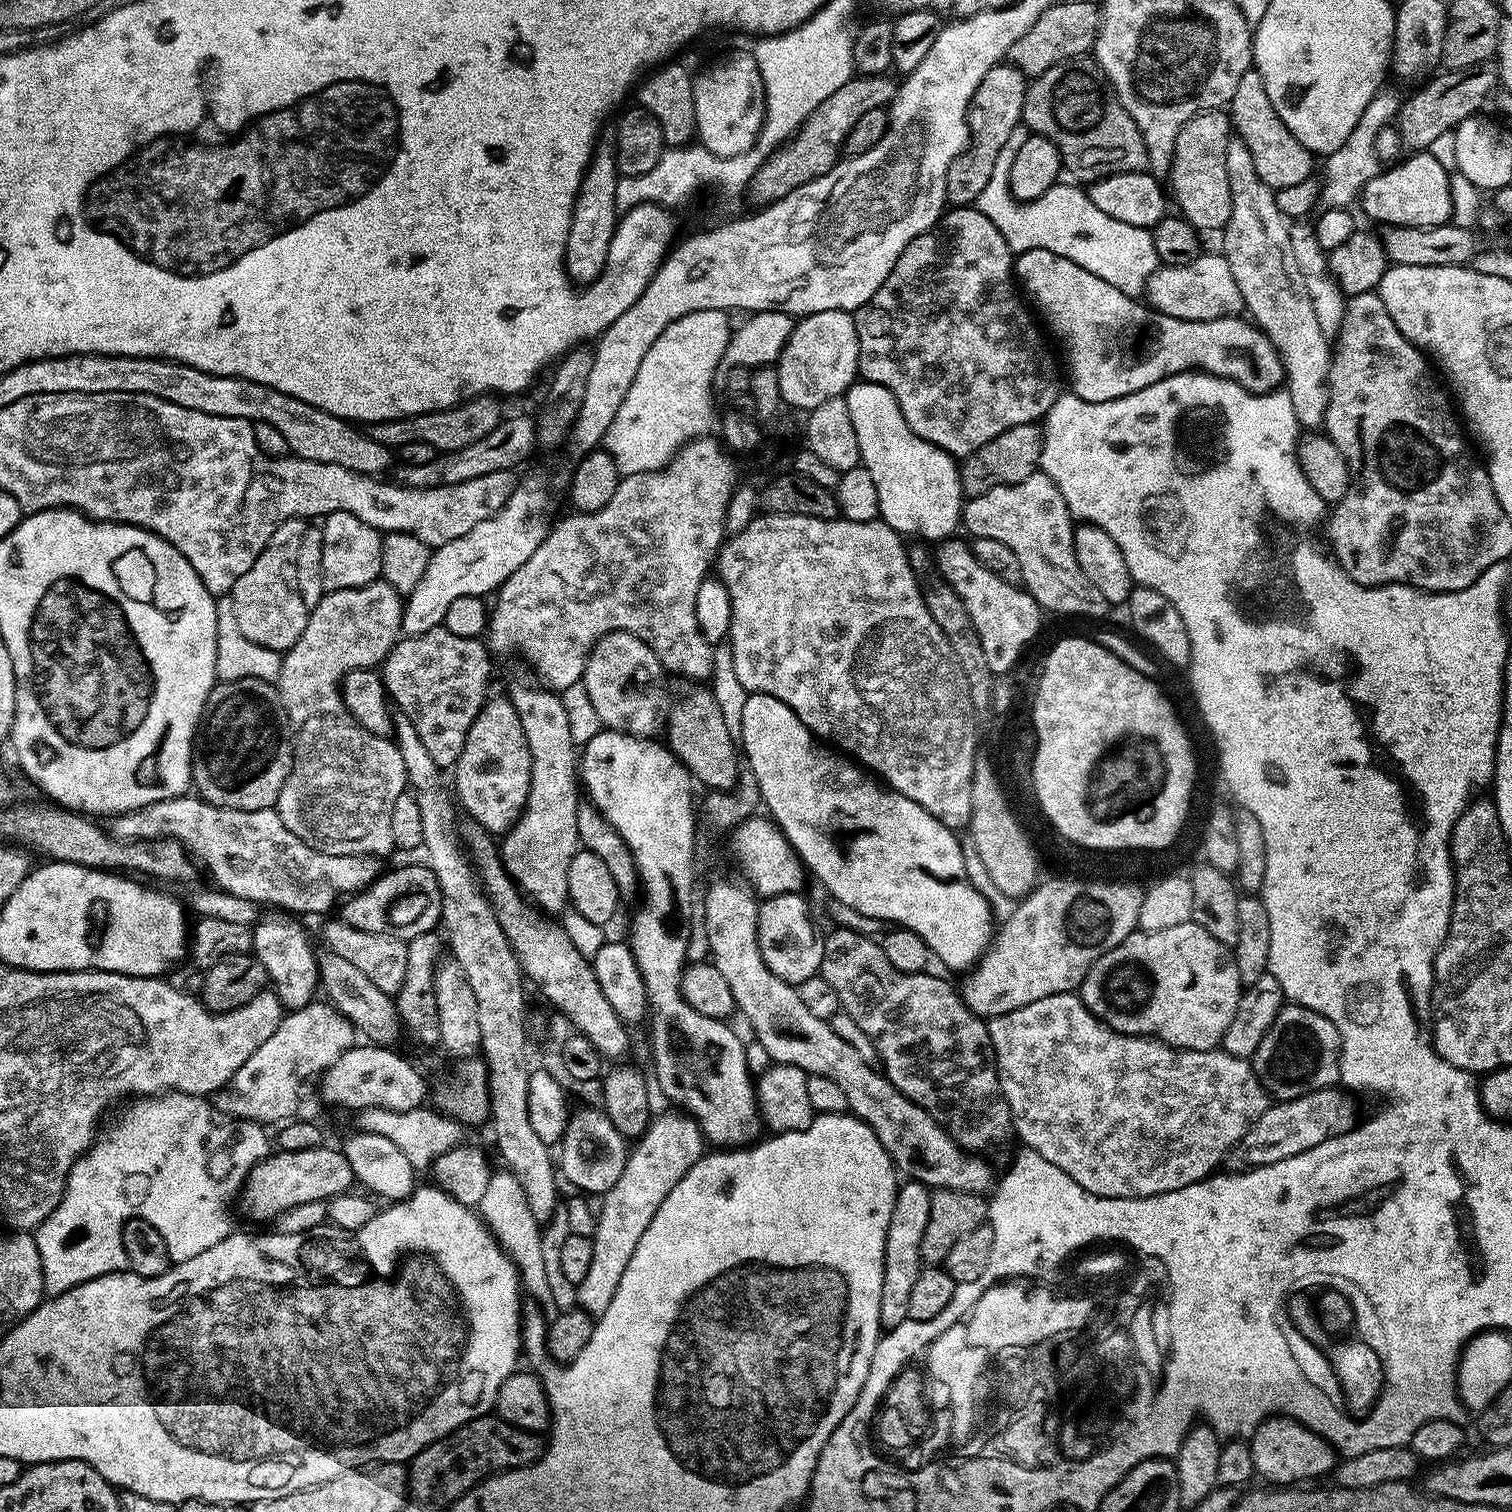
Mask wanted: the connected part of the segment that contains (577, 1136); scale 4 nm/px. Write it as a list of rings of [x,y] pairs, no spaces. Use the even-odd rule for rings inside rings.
[[[599,1107],[584,1108],[581,1112],[573,1111],[568,1118],[564,1138],[558,1145],[558,1168],[563,1179],[582,1182],[588,1188],[593,1188],[597,1194],[611,1190],[611,1187],[621,1178],[626,1168],[630,1153],[626,1138],[618,1130],[614,1130],[614,1122]]]

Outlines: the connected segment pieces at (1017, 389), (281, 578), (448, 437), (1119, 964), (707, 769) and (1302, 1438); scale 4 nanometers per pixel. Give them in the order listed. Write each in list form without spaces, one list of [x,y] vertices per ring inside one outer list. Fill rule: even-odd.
[[[956,206],[945,211],[930,231],[918,234],[918,238],[914,238],[914,242],[910,242],[910,246],[902,250],[886,282],[882,282],[882,286],[878,286],[873,296],[861,308],[856,309],[854,319],[858,334],[859,379],[884,386],[897,400],[910,430],[955,458],[973,456],[979,448],[986,446],[986,442],[990,442],[990,438],[998,438],[1002,430],[1043,421],[1056,399],[1062,395],[1062,372],[1061,369],[1060,372],[1056,369],[1056,360],[1052,357],[1051,350],[1044,345],[1045,333],[1041,325],[1034,319],[1029,305],[1022,296],[1020,301],[1019,295],[1021,296],[1021,293],[1014,283],[1014,253],[1009,250],[1006,238],[1002,238],[998,226],[994,226],[994,222],[990,222],[990,218],[986,218],[986,214],[982,214],[975,206]]]
[[[300,518],[282,522],[282,526],[274,530],[262,554],[258,554],[254,566],[234,582],[230,593],[234,618],[238,618],[238,630],[242,630],[250,642],[258,642],[258,646],[266,646],[281,654],[302,638],[310,611],[310,604],[304,601],[305,593],[297,587],[295,580],[295,559],[305,529],[305,521]]]
[[[473,398],[454,408],[447,408],[441,412],[427,412],[421,416],[407,416],[401,420],[387,420],[377,424],[369,424],[367,435],[391,450],[399,450],[404,443],[426,442],[435,445],[437,453],[457,452],[490,434],[494,426],[498,426],[502,419],[500,404],[496,398]]]
[[[1194,922],[1170,926],[1170,930],[1154,930],[1129,934],[1109,952],[1097,955],[1092,969],[1080,983],[1078,995],[1100,1021],[1127,1036],[1150,1036],[1171,1048],[1210,1050],[1220,1048],[1230,1022],[1240,1005],[1242,985],[1233,949],[1218,942],[1214,934],[1202,930]]]
[[[711,687],[692,688],[681,694],[677,704],[675,701],[669,707],[666,713],[666,743],[683,762],[693,781],[699,787],[701,784],[704,790],[724,790],[737,781],[738,742],[726,730],[721,707],[715,701]]]
[[[1275,1415],[1259,1424],[1250,1437],[1250,1447],[1256,1476],[1273,1480],[1276,1486],[1296,1486],[1299,1480],[1312,1480],[1333,1471],[1338,1464],[1338,1453],[1327,1440],[1310,1431],[1299,1420]]]

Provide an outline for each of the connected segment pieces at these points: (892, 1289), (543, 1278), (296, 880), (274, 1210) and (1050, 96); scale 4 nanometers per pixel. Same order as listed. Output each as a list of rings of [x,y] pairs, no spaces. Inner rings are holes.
[[[916,1180],[901,1183],[896,1190],[894,1214],[886,1234],[886,1254],[884,1255],[884,1273],[882,1274],[882,1306],[880,1307],[881,1329],[896,1328],[908,1319],[910,1294],[914,1294],[914,1282],[922,1270],[920,1247],[922,1234],[926,1234],[926,1224],[930,1222],[930,1202],[932,1192],[927,1184]]]
[[[507,1170],[493,1171],[489,1178],[489,1186],[486,1187],[486,1194],[478,1205],[478,1215],[484,1221],[485,1228],[491,1232],[492,1237],[499,1242],[500,1247],[507,1252],[512,1263],[516,1265],[522,1279],[522,1288],[528,1292],[531,1299],[540,1308],[545,1321],[551,1322],[558,1318],[562,1311],[562,1304],[556,1301],[552,1293],[552,1280],[548,1277],[548,1264],[544,1261],[544,1244],[540,1241],[541,1223],[536,1221],[534,1214],[530,1214],[530,1206],[526,1202],[526,1194],[522,1194],[522,1186],[518,1178],[514,1178]]]
[[[185,794],[178,798],[154,802],[145,808],[137,808],[134,812],[121,812],[120,815],[111,817],[110,824],[112,835],[120,840],[176,840],[188,849],[189,855],[203,871],[205,868],[212,875],[211,883],[215,887],[238,898],[253,900],[261,906],[277,904],[280,907],[277,909],[288,914],[328,912],[332,907],[335,909],[345,898],[367,888],[382,872],[381,861],[377,857],[340,856],[336,852],[321,850],[302,842],[298,834],[290,834],[290,830],[286,830],[286,822],[282,822],[275,807],[234,810],[208,804],[196,794]]]
[[[321,1146],[297,1152],[269,1154],[249,1171],[242,1189],[244,1212],[252,1220],[275,1221],[283,1212],[303,1204],[329,1201],[335,1196],[343,1196],[354,1184],[350,1162],[339,1147]]]
[[[1077,58],[1050,66],[1050,70],[1035,77],[1027,85],[1024,93],[1023,127],[1029,133],[1045,136],[1046,139],[1056,143],[1067,175],[1069,172],[1073,176],[1069,177],[1076,182],[1084,182],[1080,180],[1095,182],[1114,174],[1143,172],[1148,168],[1148,147],[1134,118],[1130,118],[1130,114],[1121,106],[1119,100],[1115,98],[1107,100],[1103,92],[1106,92],[1106,88],[1102,83],[1102,73],[1095,59]]]

